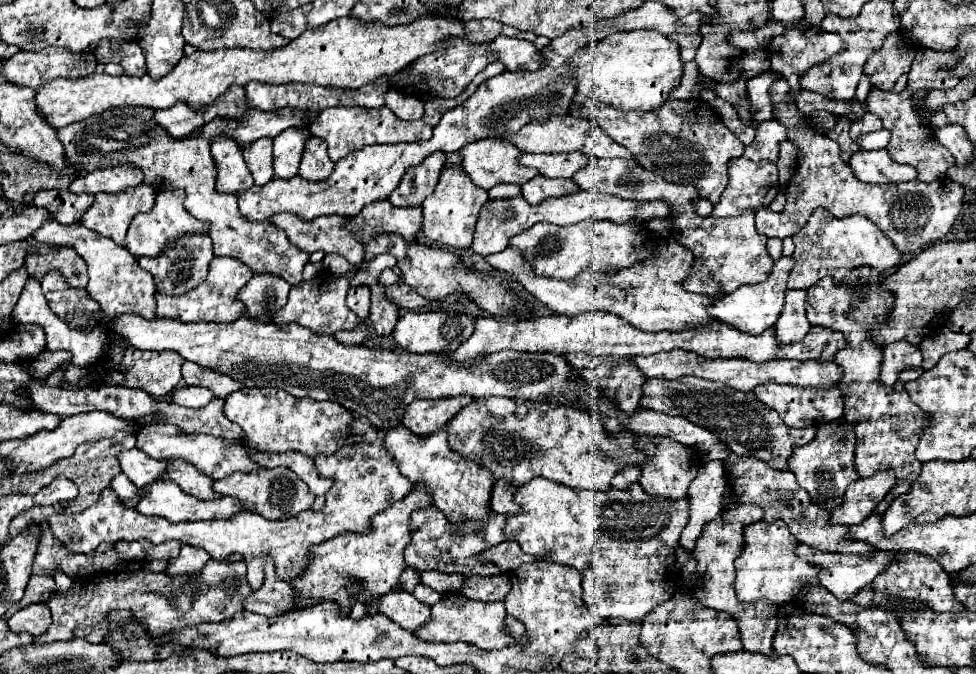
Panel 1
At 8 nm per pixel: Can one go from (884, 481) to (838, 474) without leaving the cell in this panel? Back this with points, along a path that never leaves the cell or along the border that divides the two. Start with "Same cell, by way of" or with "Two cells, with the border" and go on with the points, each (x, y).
Two cells, with the border (831, 511), (842, 505), (846, 488), (861, 477)

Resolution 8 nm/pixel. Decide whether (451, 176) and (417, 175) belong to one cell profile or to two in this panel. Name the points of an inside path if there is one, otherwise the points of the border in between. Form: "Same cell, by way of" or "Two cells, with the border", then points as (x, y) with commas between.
Two cells, with the border (421, 206), (424, 200), (434, 193), (438, 185), (442, 168), (446, 163), (447, 153)

